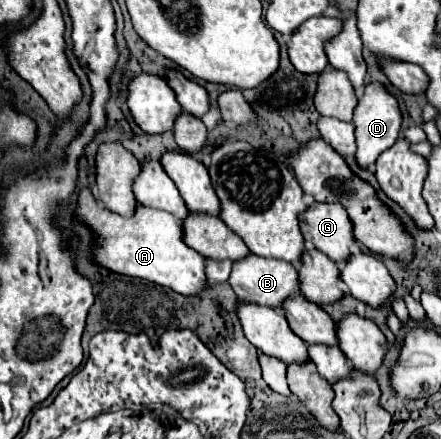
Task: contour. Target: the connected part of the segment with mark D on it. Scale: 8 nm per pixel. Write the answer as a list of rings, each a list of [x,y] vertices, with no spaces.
[[[378,82],[368,84],[364,90],[364,96],[358,100],[358,106],[354,110],[356,164],[362,170],[368,170],[376,162],[376,158],[398,140],[400,122],[402,122],[402,116],[400,116],[400,108],[398,108],[396,98],[392,94],[388,94],[388,90],[382,84],[378,84]]]

